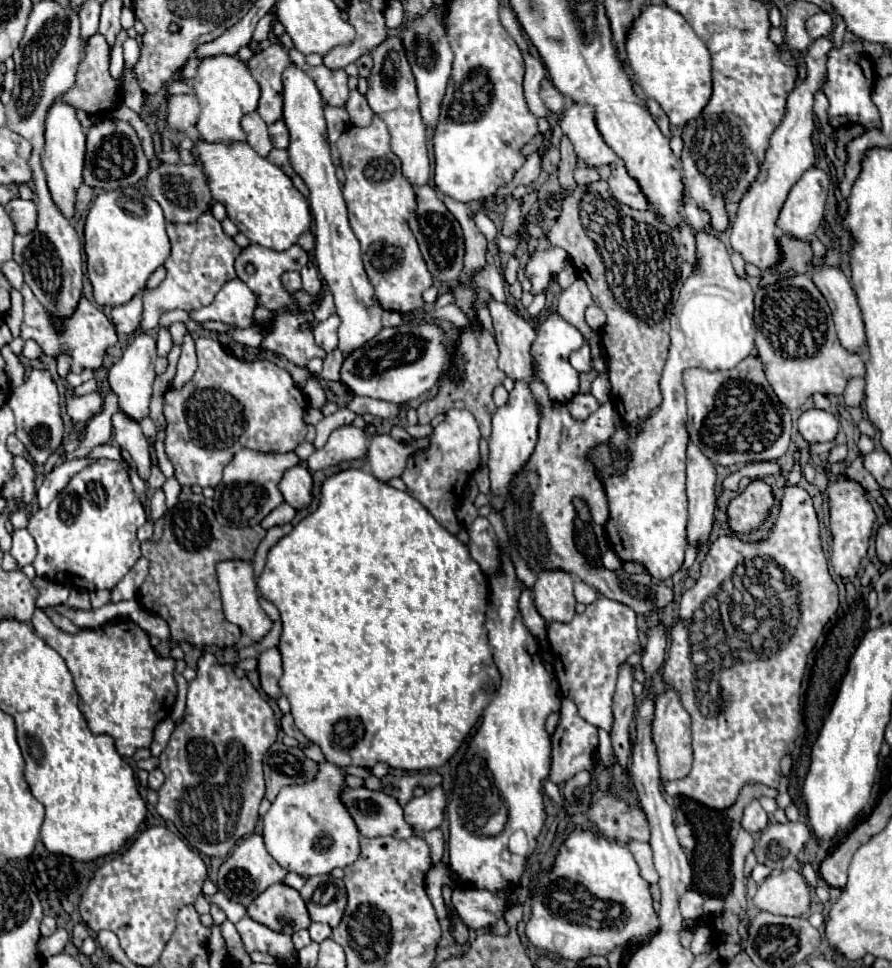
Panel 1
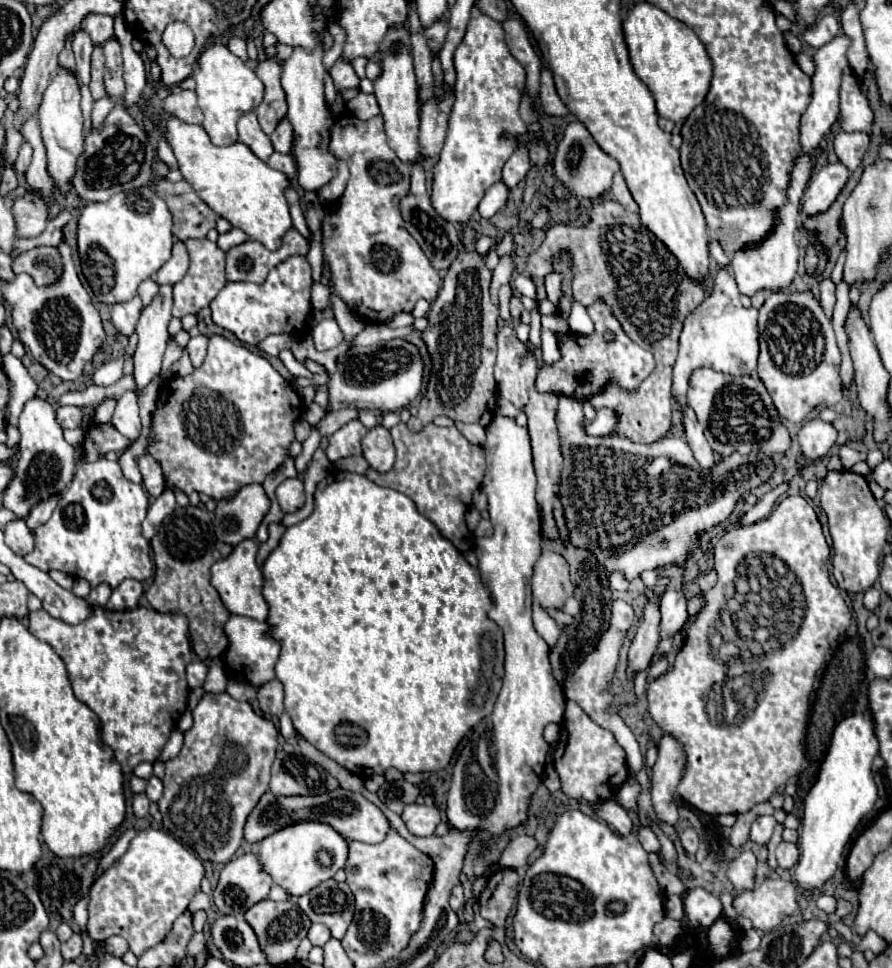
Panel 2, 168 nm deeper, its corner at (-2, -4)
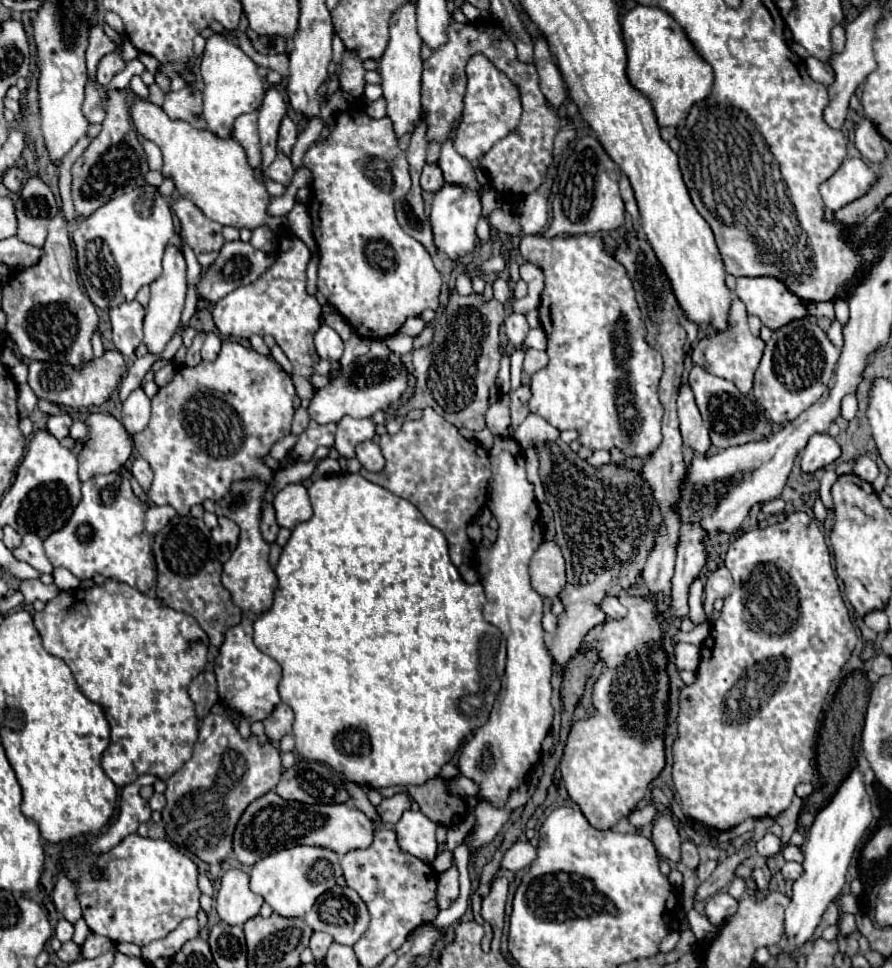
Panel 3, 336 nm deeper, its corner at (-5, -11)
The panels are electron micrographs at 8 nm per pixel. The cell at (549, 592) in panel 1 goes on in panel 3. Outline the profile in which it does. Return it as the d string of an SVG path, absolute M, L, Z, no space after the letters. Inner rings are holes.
M544 541L530 561L532 589L546 599L558 597L566 587L566 569L562 551L554 541Z

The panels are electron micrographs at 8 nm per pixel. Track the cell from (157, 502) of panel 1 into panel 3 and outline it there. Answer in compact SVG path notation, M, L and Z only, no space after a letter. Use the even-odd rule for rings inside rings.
M164 505L164 507L150 507L146 511L146 533L150 535L156 535L160 529L164 529L168 525L168 521L176 515L176 511L170 507L170 505Z

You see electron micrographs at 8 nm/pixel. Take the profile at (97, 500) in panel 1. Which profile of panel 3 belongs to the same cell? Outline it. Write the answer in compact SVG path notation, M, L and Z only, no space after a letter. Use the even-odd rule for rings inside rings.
M118 473L92 477L82 483L82 499L70 521L44 539L46 557L54 567L68 569L80 581L104 575L106 579L128 583L140 593L148 593L156 585L156 569L152 543L144 531L144 513L144 505L132 493L126 477Z

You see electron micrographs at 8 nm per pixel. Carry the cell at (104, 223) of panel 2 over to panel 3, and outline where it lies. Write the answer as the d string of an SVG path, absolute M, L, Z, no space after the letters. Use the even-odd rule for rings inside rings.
M144 185L134 189L132 193L120 195L102 205L90 217L82 219L76 231L72 233L72 239L78 251L78 273L92 303L96 307L110 309L118 307L124 301L132 301L142 285L150 285L162 275L162 257L166 245L174 235L176 229L170 205L152 185ZM102 243L108 245L116 269L108 267L102 255ZM98 269L104 269L104 273L100 273ZM110 271L116 273L110 275Z

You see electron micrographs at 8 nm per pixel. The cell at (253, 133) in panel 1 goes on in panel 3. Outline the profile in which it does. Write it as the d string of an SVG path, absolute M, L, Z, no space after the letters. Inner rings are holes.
M246 113L240 115L234 123L234 133L232 137L238 139L238 143L244 147L248 155L248 163L252 167L262 167L262 147L260 147L260 137L258 137L258 125L256 125L258 113Z

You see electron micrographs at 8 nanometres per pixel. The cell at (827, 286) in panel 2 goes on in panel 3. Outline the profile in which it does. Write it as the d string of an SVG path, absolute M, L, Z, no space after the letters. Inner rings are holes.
M832 319L832 321L830 321L828 337L830 337L830 341L832 341L836 347L842 347L842 325L840 325L838 319Z

